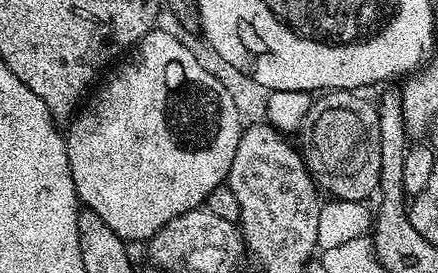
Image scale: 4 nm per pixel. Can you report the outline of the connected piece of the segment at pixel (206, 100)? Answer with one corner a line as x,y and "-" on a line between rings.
154,29
152,34
148,34
132,47
131,53
128,55
129,62
122,61
120,63
122,66
105,83
102,81
96,87
96,90
98,89
97,98
90,97
80,107
79,113
68,123
65,134
67,160
71,168
71,176
75,180
78,203
84,209
95,212
95,216
99,216
99,220
103,220
103,224
107,224
107,228
111,228
111,232
115,232
115,236
119,236
127,244
148,243
149,239
155,237
159,232
159,228
163,228
168,222
175,220
175,216
183,216
183,212
191,212
204,207
209,201
211,192
215,192
215,188
228,179
229,169
235,159
235,150
239,146
243,131
241,110
237,107
232,92
175,35
168,34
167,31
161,29

